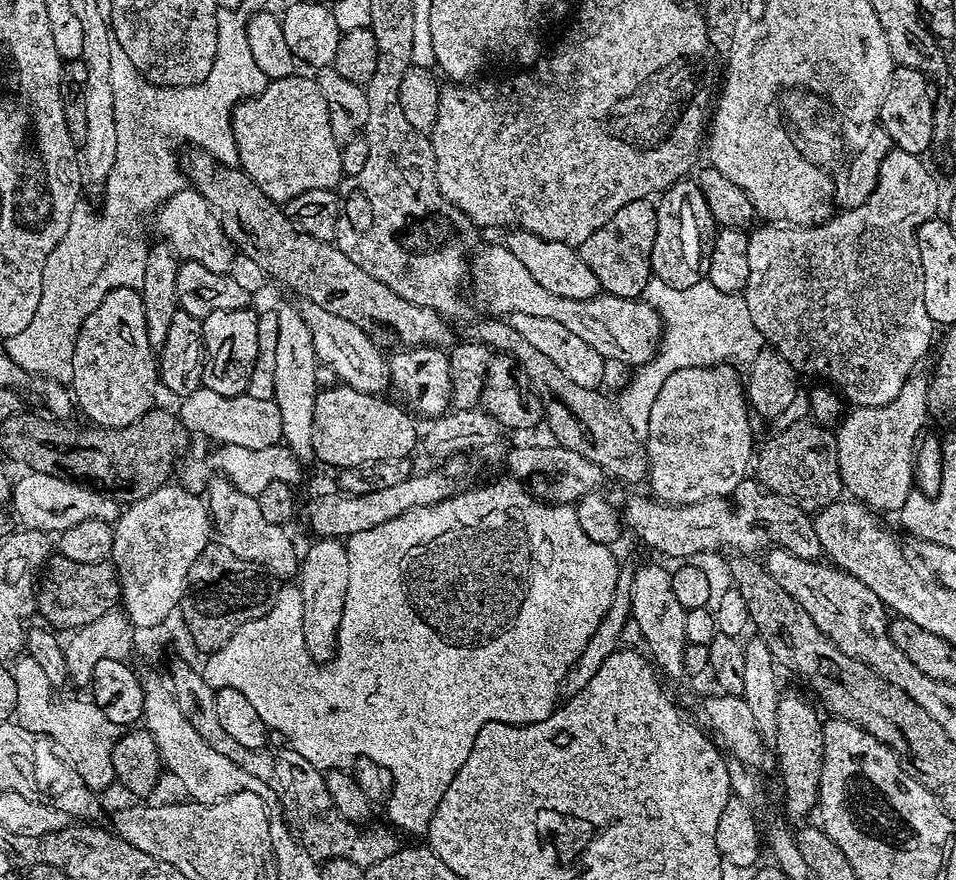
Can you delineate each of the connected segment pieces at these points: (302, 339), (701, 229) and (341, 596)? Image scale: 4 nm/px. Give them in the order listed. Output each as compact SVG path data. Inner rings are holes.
M294 303L284 304L275 309L278 318L278 346L274 353L274 394L272 399L282 414L282 440L301 462L311 461L314 450L314 398L318 391L315 370L318 365L314 338L302 318L299 307Z
M685 178L671 184L659 197L656 217L658 230L652 251L653 277L666 282L666 286L675 288L694 286L702 278L702 261L718 228L710 214L710 206L706 206L706 198L702 198L702 190L695 179Z
M320 538L316 542L317 544L309 546L305 556L303 553L298 564L298 596L302 601L302 619L299 623L304 635L304 645L312 655L313 661L327 662L336 655L336 635L340 629L340 619L346 602L346 586L350 582L350 562L347 547L339 539Z

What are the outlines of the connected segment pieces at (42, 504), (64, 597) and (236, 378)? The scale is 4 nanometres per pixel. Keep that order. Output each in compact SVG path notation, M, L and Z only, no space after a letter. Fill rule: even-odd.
M41 472L23 473L23 477L15 479L10 493L10 505L12 504L13 515L17 521L25 528L38 529L40 532L58 534L70 526L76 526L79 522L84 522L87 518L98 518L108 523L113 523L120 513L120 506L108 496L107 493L99 489L90 487L79 481L69 480L65 477L42 474Z
M59 554L49 555L48 561L38 573L38 583L35 585L36 612L49 629L68 628L75 630L94 622L94 618L102 618L102 614L113 611L120 599L120 579L116 577L116 569L111 563L87 564L86 562L72 562L70 558Z
M218 310L204 321L204 378L203 387L223 396L242 396L247 393L250 374L258 358L257 313L242 310Z

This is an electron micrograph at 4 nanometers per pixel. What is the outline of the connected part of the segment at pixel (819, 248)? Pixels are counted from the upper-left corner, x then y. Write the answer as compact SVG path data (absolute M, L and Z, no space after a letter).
M894 148L888 152L883 164L879 168L879 177L876 180L875 190L870 198L862 206L849 208L837 213L821 224L809 226L781 226L777 224L766 224L756 231L749 233L747 242L747 253L749 255L749 277L747 286L743 290L743 298L750 312L750 318L754 326L758 327L761 337L776 352L782 354L793 369L801 375L810 374L818 376L838 387L843 399L851 405L860 408L873 408L874 406L888 405L898 396L902 386L915 375L920 362L925 358L931 344L932 336L936 331L936 325L930 318L925 302L925 272L922 270L921 248L915 237L916 225L928 220L935 219L940 206L940 186L924 160L916 155L908 154L906 151Z

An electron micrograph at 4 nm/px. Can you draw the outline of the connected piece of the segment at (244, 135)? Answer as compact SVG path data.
M295 74L293 76L284 77L281 80L268 80L265 90L262 93L242 100L232 111L232 128L234 134L234 142L236 149L240 155L238 161L239 167L247 174L248 177L258 186L258 190L262 190L262 194L266 194L266 198L270 198L278 205L285 205L288 201L298 198L298 194L306 194L306 190L332 190L337 187L345 179L342 170L342 158L340 157L340 149L342 145L334 138L334 130L330 130L330 114L326 110L326 98L322 98L322 90L316 85L315 79Z

